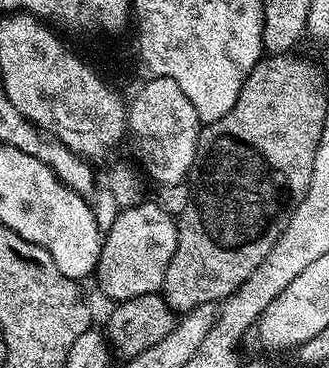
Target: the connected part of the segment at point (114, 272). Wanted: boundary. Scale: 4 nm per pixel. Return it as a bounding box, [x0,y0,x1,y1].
[96,199,177,303]

